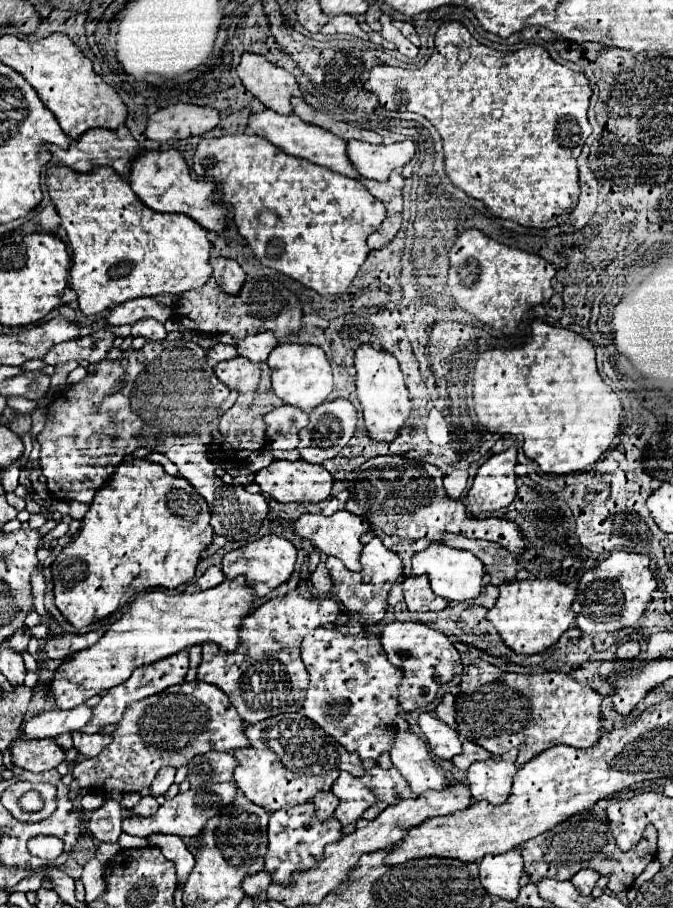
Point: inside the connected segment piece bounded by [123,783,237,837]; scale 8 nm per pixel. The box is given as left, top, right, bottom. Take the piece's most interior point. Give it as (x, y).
(185, 815)

